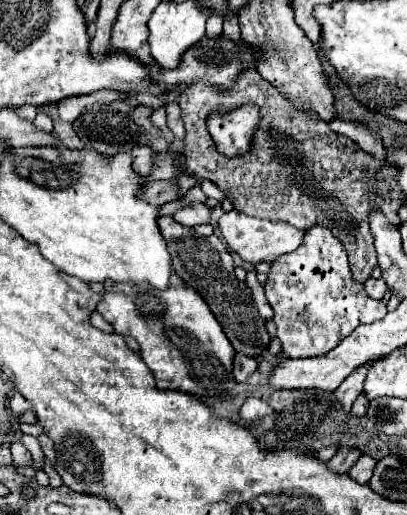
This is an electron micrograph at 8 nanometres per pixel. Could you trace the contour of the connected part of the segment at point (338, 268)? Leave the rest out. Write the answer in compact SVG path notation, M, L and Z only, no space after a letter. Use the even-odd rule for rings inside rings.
M324 226L308 228L296 252L284 254L272 262L264 290L274 310L278 340L288 358L304 358L306 352L322 356L336 348L360 324L370 324L386 316L386 304L370 298L364 284L354 280L348 252Z

